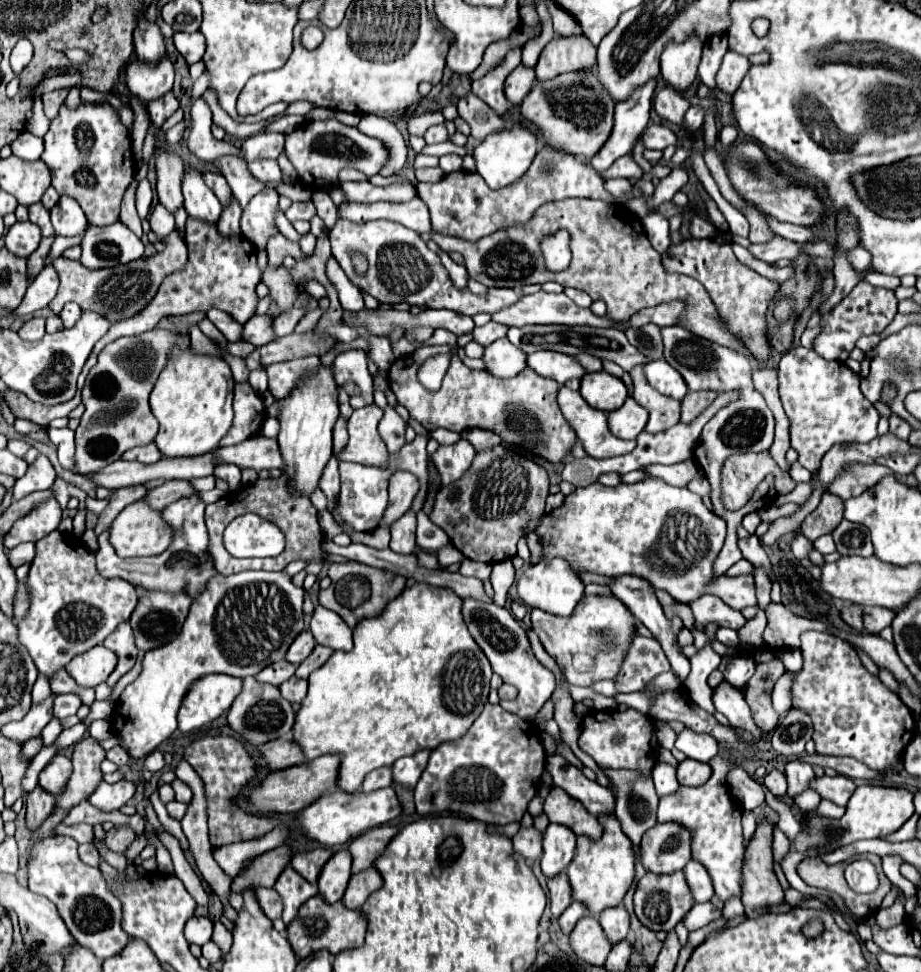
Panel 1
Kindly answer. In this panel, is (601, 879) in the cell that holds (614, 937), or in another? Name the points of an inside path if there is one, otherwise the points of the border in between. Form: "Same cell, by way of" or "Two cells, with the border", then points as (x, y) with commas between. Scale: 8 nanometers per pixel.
Two cells, with the border (598, 918), (603, 910), (609, 909), (610, 907), (617, 907), (618, 905), (622, 904)

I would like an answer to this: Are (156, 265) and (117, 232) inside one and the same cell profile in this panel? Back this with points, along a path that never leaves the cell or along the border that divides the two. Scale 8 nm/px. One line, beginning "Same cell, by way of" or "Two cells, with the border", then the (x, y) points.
Two cells, with the border (80, 260), (86, 267), (88, 267), (88, 269), (105, 269), (110, 267), (117, 267), (121, 264), (131, 263), (134, 262), (136, 259), (142, 258)

